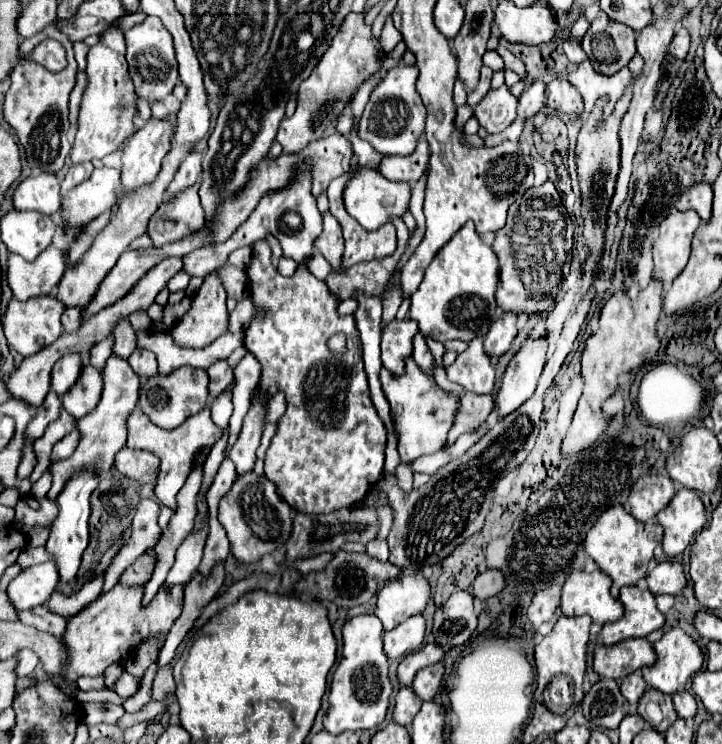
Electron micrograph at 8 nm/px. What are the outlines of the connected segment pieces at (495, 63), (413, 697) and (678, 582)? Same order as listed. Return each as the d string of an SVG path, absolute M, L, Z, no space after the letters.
M486 51L482 58L483 65L490 67L494 72L504 68L504 61L496 51Z
M401 688L395 696L397 704L393 710L393 722L401 724L401 726L409 726L415 718L415 714L419 712L423 700L411 690L411 688Z
M677 560L659 562L657 568L647 574L645 580L653 594L671 594L671 596L681 594L681 590L687 584L683 564Z

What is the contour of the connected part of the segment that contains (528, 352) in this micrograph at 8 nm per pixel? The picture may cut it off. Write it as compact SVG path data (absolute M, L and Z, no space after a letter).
M525 340L521 350L509 362L501 388L495 394L497 418L515 412L533 392L545 364L545 340Z

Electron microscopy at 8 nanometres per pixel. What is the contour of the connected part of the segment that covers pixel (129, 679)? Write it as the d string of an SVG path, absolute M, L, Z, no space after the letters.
M123 672L123 674L117 678L117 682L113 684L113 692L117 692L117 694L123 696L123 698L133 696L137 690L139 690L139 688L137 688L135 678L128 672Z

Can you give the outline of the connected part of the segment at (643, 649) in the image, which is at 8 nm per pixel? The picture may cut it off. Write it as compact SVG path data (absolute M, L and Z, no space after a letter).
M645 638L623 640L613 646L595 646L593 670L603 678L621 680L631 672L655 664L655 652Z

